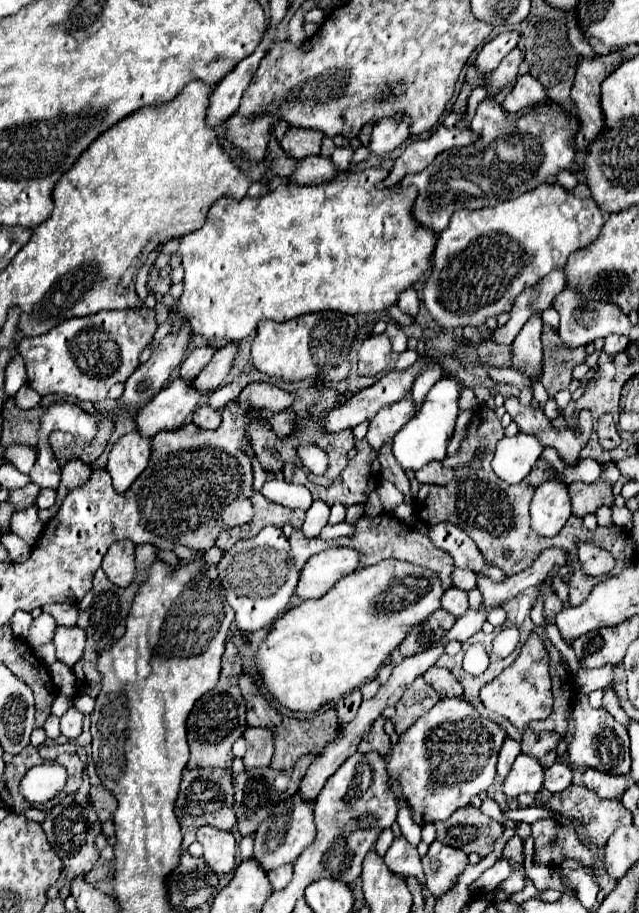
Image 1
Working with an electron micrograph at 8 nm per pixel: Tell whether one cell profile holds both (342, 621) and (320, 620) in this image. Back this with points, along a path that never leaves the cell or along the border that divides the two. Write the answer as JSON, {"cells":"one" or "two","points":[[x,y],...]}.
{"cells":"one","points":[[331,621]]}

